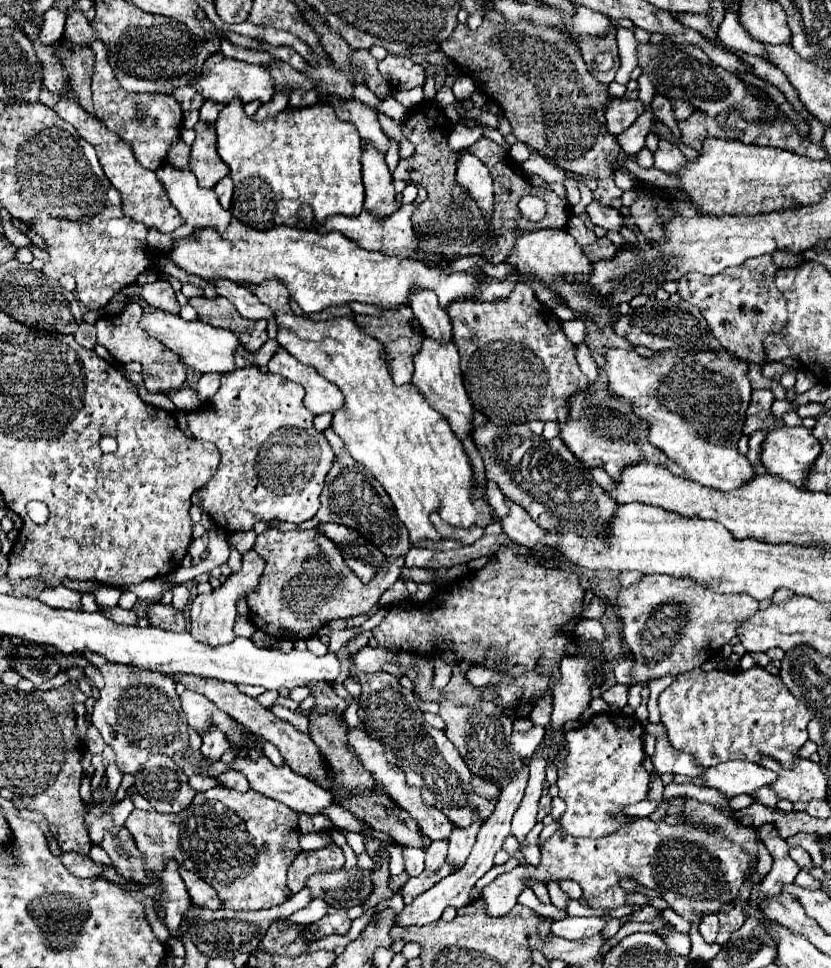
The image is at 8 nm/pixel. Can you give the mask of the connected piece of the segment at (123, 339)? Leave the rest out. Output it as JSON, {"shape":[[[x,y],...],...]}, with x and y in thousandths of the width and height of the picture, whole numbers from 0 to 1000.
{"shape":[[[159,312],[152,316],[149,324],[128,324],[128,326],[118,329],[113,335],[116,337],[116,353],[128,357],[130,364],[147,376],[168,374],[171,390],[181,405],[205,407],[205,405],[219,401],[219,397],[224,393],[221,376],[217,374],[217,370],[212,370],[212,366],[207,366],[207,362],[202,362],[200,357],[193,357],[193,353],[188,353],[188,349],[173,345],[173,341],[166,335],[168,326],[171,326],[171,316],[166,312]]]}

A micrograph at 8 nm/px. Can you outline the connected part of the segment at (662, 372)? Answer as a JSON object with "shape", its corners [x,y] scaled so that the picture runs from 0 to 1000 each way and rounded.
{"shape":[[[732,362],[727,366],[727,384],[732,393],[732,407],[758,415],[761,426],[780,436],[780,455],[794,463],[809,477],[813,477],[830,496],[862,506],[883,506],[907,494],[900,473],[888,467],[888,455],[895,442],[895,426],[903,417],[900,374],[881,368],[874,362],[797,362],[782,370],[768,368],[763,362]]]}

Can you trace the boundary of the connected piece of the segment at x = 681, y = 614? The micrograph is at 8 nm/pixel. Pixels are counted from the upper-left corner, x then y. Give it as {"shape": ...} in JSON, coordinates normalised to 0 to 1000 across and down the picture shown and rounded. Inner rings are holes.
{"shape":[[[780,593],[773,595],[770,601],[748,607],[744,612],[744,630],[746,636],[751,638],[751,661],[758,667],[763,676],[763,688],[758,692],[761,705],[763,707],[780,707],[782,702],[797,700],[801,696],[821,696],[835,690],[842,690],[852,678],[862,671],[866,671],[871,665],[876,665],[888,649],[888,643],[900,638],[905,632],[912,630],[912,622],[900,616],[871,616],[871,614],[859,614],[830,599],[816,599],[797,593]]]}

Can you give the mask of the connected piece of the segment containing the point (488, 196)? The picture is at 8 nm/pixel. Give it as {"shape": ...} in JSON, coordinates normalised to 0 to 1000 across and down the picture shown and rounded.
{"shape":[[[556,157],[549,178],[549,188],[563,196],[563,200],[575,209],[575,213],[590,221],[594,211],[594,198],[592,198],[592,184],[587,180],[587,174],[566,157]]]}

